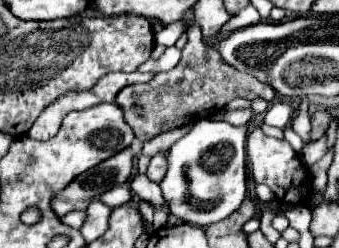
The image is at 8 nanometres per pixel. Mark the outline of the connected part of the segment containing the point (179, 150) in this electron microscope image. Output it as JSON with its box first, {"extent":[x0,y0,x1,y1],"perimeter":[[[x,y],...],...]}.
{"extent":[159,121,247,227],"perimeter":[[[197,121],[191,131],[169,149],[167,175],[159,183],[171,213],[199,227],[235,213],[247,195],[245,141],[247,125],[233,127],[227,121]]]}

